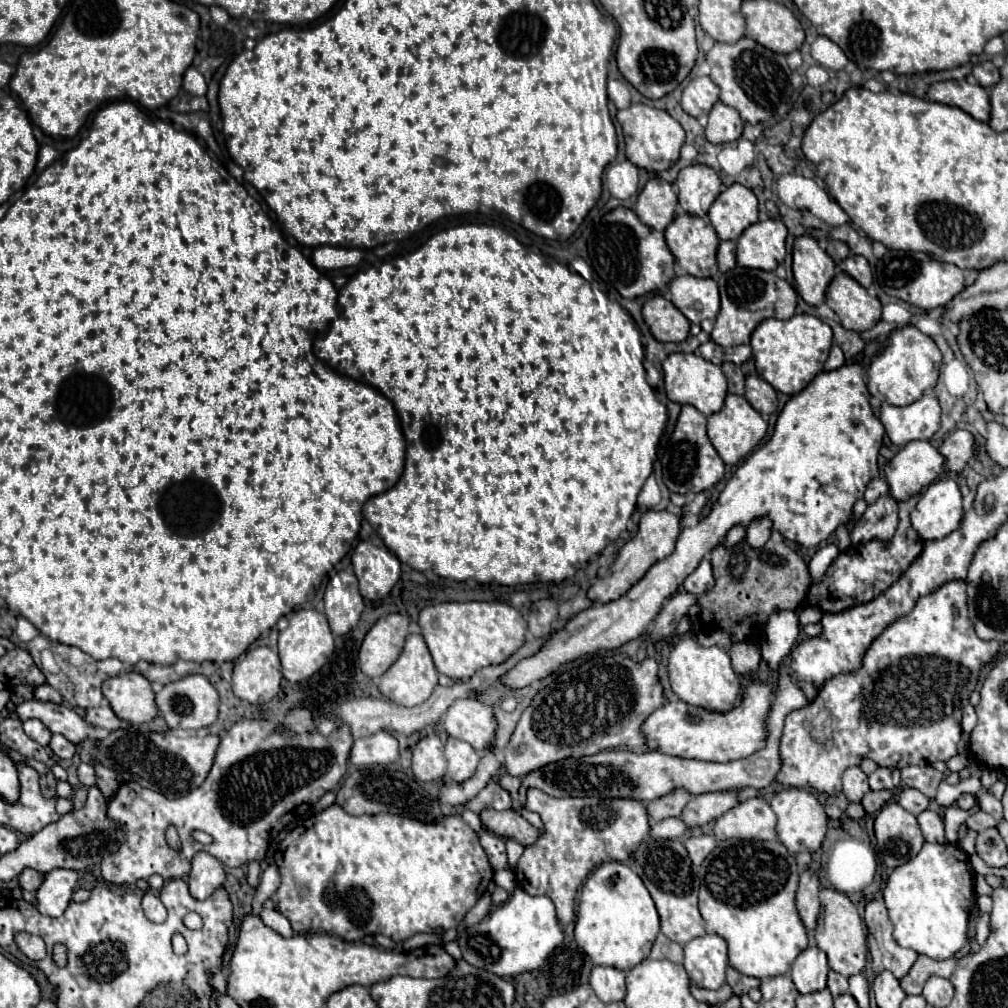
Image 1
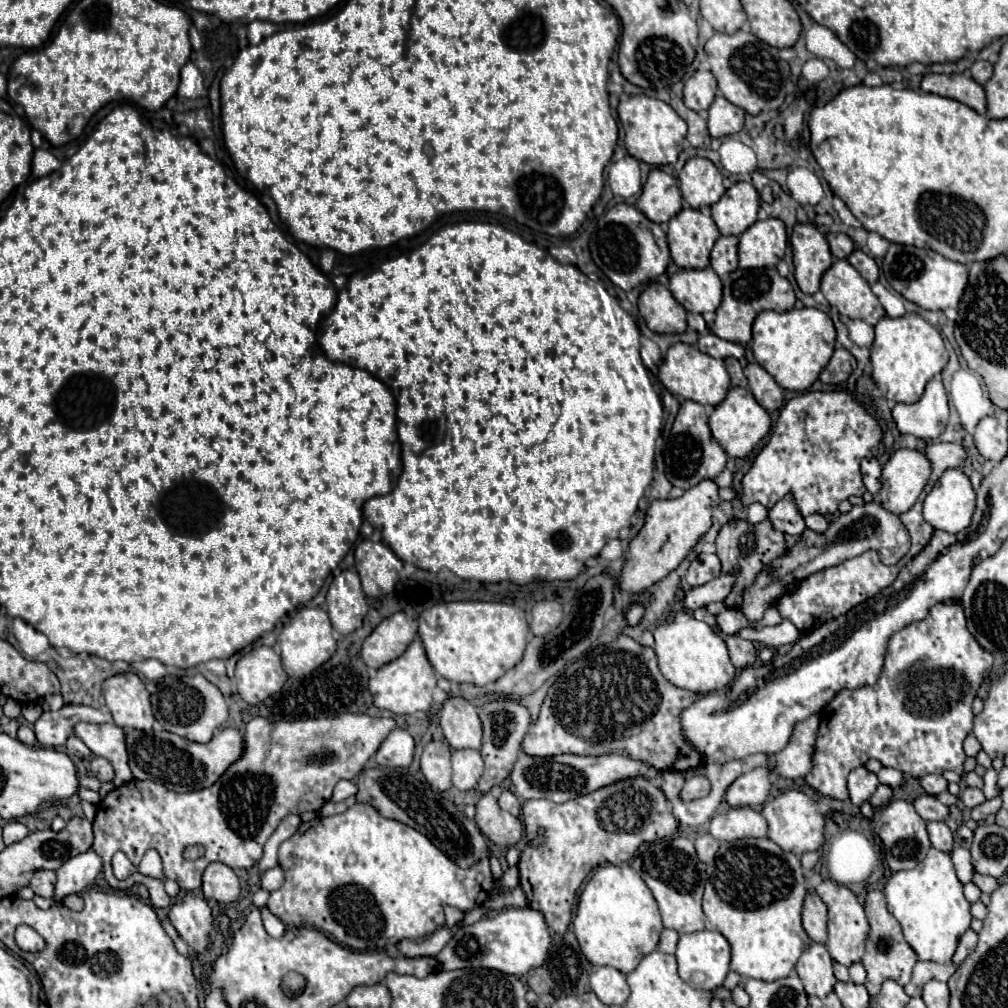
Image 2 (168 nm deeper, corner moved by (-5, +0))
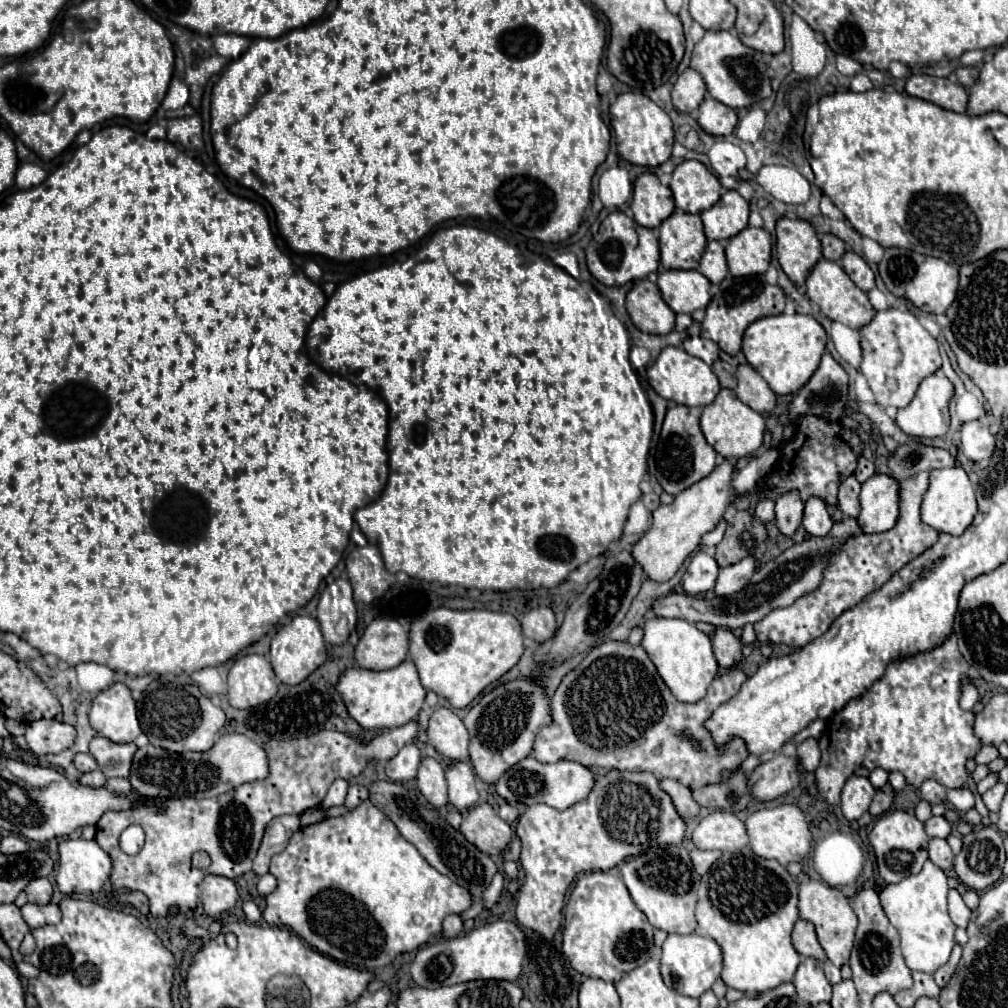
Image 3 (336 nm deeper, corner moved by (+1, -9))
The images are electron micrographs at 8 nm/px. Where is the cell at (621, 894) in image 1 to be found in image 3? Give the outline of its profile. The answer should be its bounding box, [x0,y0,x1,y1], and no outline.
[562,872,652,982]

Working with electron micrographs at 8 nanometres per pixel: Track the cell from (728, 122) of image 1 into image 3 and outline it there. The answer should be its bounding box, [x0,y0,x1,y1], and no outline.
[698,94,738,136]

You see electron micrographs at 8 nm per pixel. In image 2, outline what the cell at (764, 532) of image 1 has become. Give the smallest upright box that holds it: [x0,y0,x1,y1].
[768,495,806,535]

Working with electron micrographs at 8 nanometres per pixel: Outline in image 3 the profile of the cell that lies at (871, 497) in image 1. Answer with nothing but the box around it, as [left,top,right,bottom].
[854,456,874,484]

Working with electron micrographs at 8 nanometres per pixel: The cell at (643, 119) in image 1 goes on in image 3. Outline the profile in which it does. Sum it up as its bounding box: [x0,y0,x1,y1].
[610,94,674,168]

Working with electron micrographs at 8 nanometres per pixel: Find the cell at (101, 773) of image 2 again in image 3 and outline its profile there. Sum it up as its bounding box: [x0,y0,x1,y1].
[80,770,106,788]

